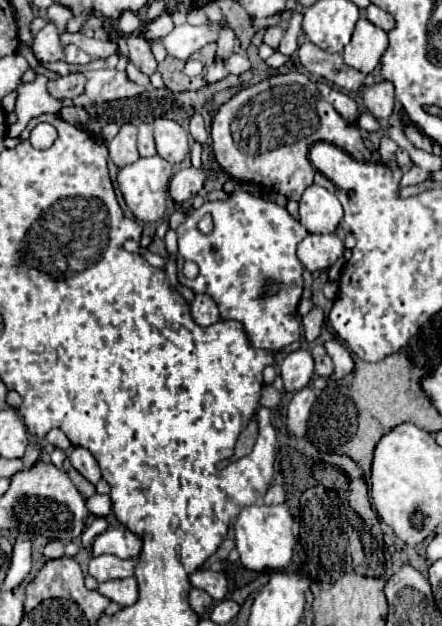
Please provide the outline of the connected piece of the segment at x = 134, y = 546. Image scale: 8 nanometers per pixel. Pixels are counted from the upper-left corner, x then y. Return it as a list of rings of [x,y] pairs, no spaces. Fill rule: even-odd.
[[[108,528],[106,534],[102,532],[96,536],[92,546],[92,556],[100,554],[114,554],[118,558],[132,558],[138,556],[142,550],[142,538],[128,528]]]

